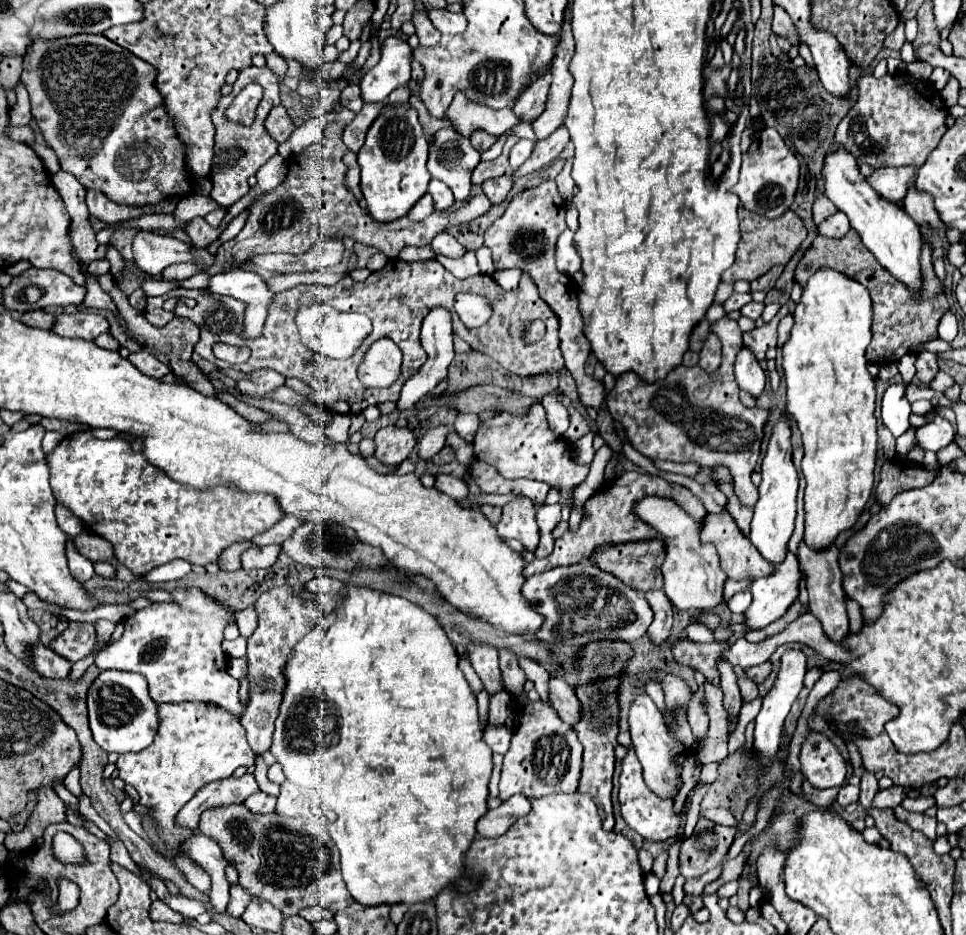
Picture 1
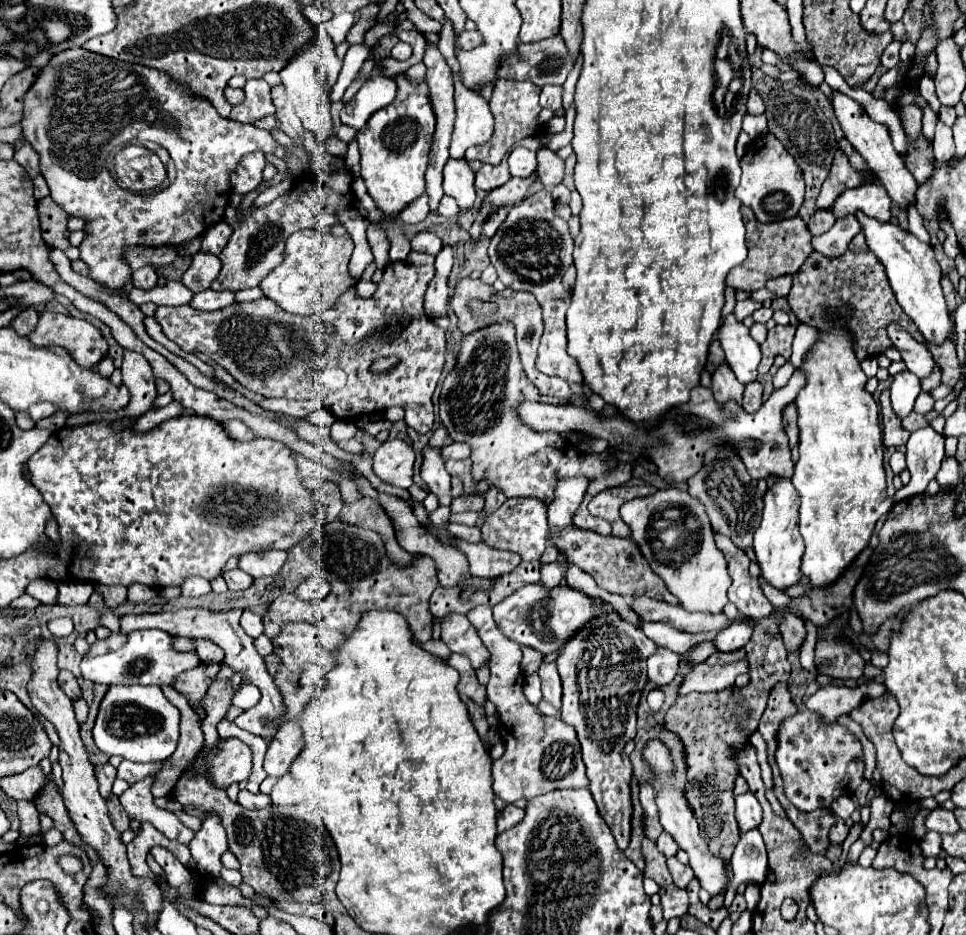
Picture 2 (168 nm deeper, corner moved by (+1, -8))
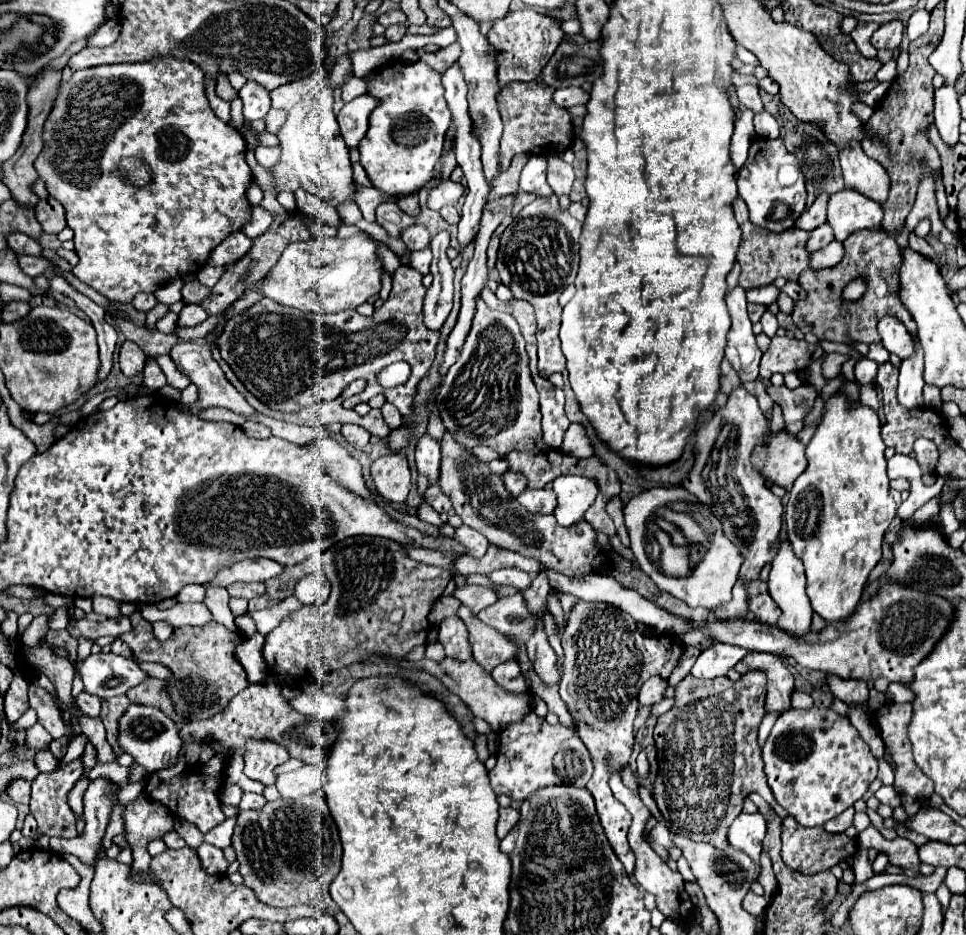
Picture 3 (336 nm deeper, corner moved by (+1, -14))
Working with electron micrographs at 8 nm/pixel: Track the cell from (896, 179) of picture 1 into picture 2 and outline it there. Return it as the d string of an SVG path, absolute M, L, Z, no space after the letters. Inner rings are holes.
M859 185L853 189L845 189L831 205L831 211L837 219L861 211L863 215L873 217L877 221L891 221L889 207L891 199L883 185Z

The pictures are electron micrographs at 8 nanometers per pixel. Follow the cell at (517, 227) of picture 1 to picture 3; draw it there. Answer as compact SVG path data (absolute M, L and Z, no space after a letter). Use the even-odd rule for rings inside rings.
M555 195L551 197L537 197L533 203L529 203L513 221L511 225L503 231L501 235L501 247L497 255L497 271L501 277L501 283L505 283L511 291L513 297L525 299L535 307L537 315L537 357L539 357L539 375L547 379L553 373L565 373L565 355L561 351L559 343L559 323L561 323L561 305L559 305L559 295L561 291L575 281L577 275L577 265L579 265L579 233L581 233L581 223L573 219L567 211L559 207L559 201Z

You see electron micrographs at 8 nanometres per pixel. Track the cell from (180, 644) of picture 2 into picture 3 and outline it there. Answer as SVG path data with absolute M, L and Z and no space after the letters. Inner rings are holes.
M139 611L131 615L130 619L135 627L135 633L127 633L121 639L129 645L135 659L155 661L173 671L175 679L167 681L167 687L177 713L183 715L187 721L207 719L223 711L229 699L247 687L245 671L233 659L233 649L241 641L239 633L229 633L217 621L209 621L203 627L179 627L165 643L159 643L153 637L151 623L147 623L139 615Z

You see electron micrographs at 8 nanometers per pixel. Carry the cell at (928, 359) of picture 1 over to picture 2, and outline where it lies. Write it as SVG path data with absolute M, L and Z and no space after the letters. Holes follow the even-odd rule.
M889 323L887 335L891 337L893 347L901 353L901 359L905 361L909 371L913 371L919 379L923 379L931 373L935 361L923 343L915 341L899 323Z

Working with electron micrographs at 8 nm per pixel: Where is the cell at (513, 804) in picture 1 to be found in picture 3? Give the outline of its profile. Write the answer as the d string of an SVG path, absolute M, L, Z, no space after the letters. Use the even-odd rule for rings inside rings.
M513 807L499 809L499 823L497 823L497 837L503 839L519 821L519 811Z

